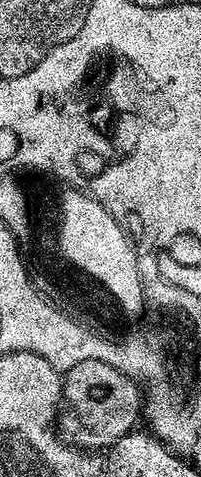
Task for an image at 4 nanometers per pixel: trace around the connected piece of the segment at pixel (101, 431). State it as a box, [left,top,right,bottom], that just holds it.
[57,360,141,452]

